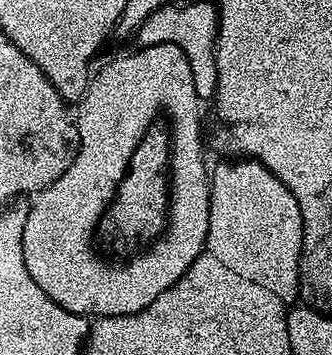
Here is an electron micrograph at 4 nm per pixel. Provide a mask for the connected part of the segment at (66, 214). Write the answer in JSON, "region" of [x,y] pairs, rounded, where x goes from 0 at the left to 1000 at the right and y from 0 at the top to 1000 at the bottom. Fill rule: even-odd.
{"region":[[[503,113],[470,118],[461,130],[434,130],[425,141],[404,144],[401,152],[373,152],[364,163],[349,163],[340,175],[319,177],[292,208],[286,200],[274,211],[265,254],[235,290],[241,313],[232,321],[226,313],[223,321],[235,406],[238,414],[241,408],[253,414],[259,439],[232,437],[220,442],[211,473],[199,473],[199,485],[187,485],[187,496],[175,496],[175,507],[163,507],[163,518],[151,518],[133,535],[93,549],[84,575],[84,606],[78,608],[78,642],[66,642],[66,732],[78,732],[78,766],[90,766],[90,777],[102,786],[102,800],[114,800],[114,811],[127,811],[127,823],[139,823],[139,834],[175,842],[190,862],[205,862],[205,839],[229,839],[229,862],[301,862],[301,839],[464,839],[482,834],[494,814],[494,727],[590,727],[596,718],[617,713],[627,687],[627,645],[633,642],[633,518],[627,515],[633,468],[614,459],[614,389],[602,380],[602,299],[608,299],[608,279],[602,279],[596,259],[584,248],[584,203],[578,200],[572,169],[560,158],[560,146],[548,135],[536,135],[536,124]],[[491,310],[506,318],[506,332],[518,341],[518,355],[512,352],[512,572],[506,634],[491,662],[473,668],[443,696],[449,704],[425,727],[398,727],[389,738],[367,741],[364,749],[346,749],[337,738],[310,738],[307,730],[289,727],[289,704],[277,696],[277,656],[286,654],[289,631],[301,614],[307,620],[316,611],[325,583],[349,552],[349,532],[361,524],[361,510],[373,504],[377,482],[386,479],[386,462],[404,434],[404,417],[434,392],[440,372],[479,335],[470,330]]]}

